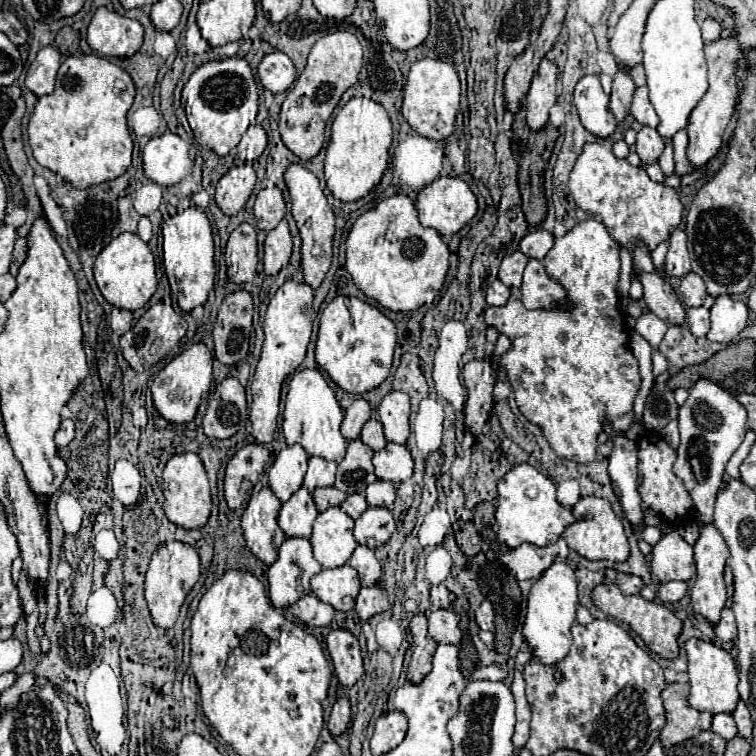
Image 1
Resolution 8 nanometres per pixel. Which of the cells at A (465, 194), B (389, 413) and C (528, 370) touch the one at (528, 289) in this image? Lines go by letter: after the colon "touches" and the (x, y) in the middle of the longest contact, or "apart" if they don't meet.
A: apart
B: apart
C: touches (553, 279)

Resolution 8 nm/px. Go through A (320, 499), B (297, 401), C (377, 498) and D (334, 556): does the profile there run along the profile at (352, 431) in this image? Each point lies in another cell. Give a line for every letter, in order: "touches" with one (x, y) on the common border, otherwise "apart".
A: apart
B: touches (340, 427)
C: apart
D: apart

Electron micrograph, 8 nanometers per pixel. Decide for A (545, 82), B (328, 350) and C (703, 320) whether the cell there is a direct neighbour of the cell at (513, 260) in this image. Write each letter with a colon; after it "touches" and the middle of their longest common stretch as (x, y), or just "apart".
A: apart
B: apart
C: apart

